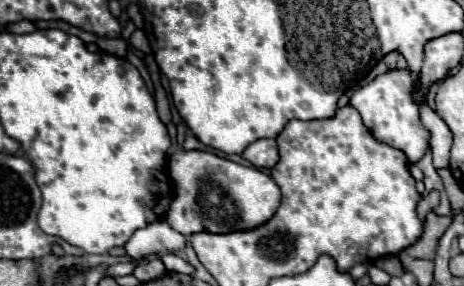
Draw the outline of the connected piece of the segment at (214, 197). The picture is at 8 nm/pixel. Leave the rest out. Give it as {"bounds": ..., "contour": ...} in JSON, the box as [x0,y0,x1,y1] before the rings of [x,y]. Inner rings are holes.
{"bounds":[164,150,280,236],"contour":[[[192,150],[172,154],[170,176],[178,184],[178,194],[170,202],[164,220],[184,236],[196,232],[228,234],[236,230],[254,230],[268,222],[280,206],[280,188],[268,174],[258,168],[230,162],[212,152]],[[222,192],[228,198],[222,198]]]}

